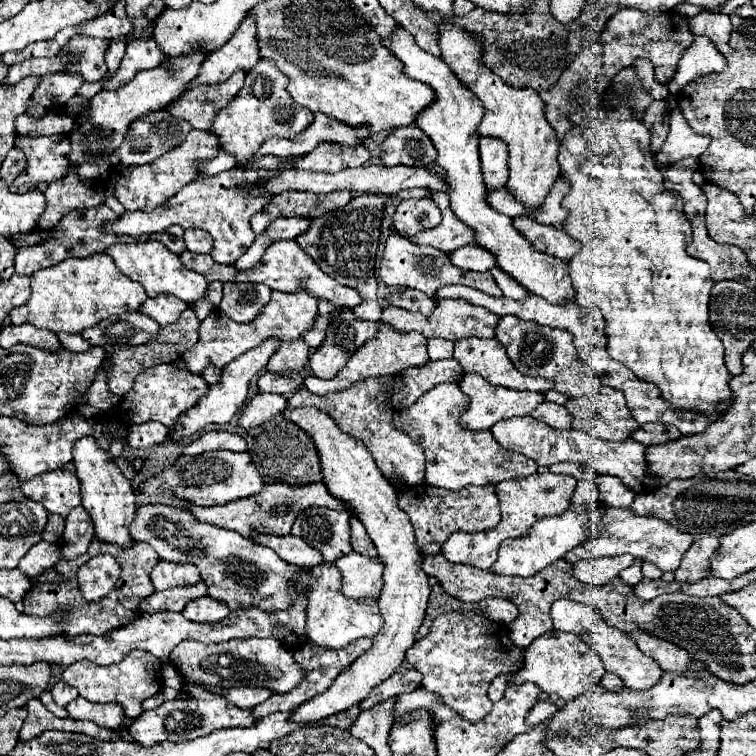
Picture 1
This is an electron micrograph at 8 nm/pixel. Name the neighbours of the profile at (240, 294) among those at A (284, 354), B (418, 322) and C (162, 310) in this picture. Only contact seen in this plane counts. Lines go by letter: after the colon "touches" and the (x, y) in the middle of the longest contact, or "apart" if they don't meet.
A: apart
B: apart
C: apart

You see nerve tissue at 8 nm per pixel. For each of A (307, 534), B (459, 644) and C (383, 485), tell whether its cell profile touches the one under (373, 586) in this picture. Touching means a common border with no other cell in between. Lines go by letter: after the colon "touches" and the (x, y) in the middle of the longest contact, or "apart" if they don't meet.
A: touches (342, 556)
B: apart
C: touches (382, 575)

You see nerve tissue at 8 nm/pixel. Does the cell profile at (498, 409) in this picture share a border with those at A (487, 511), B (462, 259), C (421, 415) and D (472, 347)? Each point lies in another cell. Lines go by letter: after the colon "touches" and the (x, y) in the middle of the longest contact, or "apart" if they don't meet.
A: apart
B: apart
C: touches (466, 410)
D: touches (503, 385)

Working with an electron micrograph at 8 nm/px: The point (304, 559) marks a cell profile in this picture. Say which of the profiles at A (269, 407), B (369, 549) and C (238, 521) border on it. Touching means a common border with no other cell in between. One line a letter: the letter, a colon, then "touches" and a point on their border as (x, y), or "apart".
A: apart
B: apart
C: touches (270, 535)

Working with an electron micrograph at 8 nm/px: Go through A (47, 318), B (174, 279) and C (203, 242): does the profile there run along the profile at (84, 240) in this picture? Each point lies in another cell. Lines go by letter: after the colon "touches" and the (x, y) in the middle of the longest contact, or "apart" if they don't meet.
A: touches (66, 259)
B: touches (144, 241)
C: touches (184, 239)

